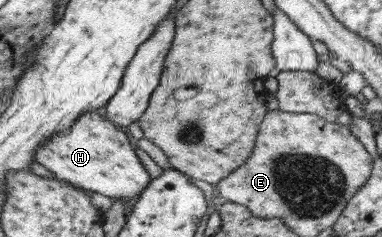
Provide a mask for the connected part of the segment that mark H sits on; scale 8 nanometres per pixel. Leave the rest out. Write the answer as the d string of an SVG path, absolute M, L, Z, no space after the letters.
M85 113L76 125L54 135L40 147L36 161L58 179L124 201L137 202L152 182L149 171L129 141L129 135L99 113Z

